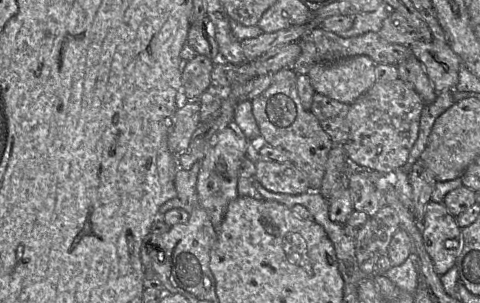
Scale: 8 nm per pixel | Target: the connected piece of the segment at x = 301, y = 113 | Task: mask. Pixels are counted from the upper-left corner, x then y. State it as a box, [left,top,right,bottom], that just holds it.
[251,68,334,191]

